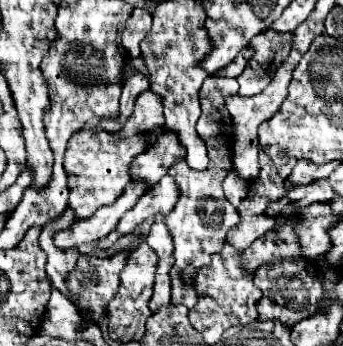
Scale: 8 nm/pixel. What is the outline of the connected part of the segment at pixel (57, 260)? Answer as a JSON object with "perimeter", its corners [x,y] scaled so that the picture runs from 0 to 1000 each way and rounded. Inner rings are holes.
{"perimeter":[[[207,616],[184,621],[184,639],[172,639],[172,650],[149,650],[149,662],[125,662],[114,702],[120,720],[137,737],[137,801],[149,812],[149,824],[160,835],[172,835],[195,864],[207,864],[207,841],[195,835],[195,801],[201,789],[219,777],[224,749],[230,749],[230,725],[224,720],[195,720],[195,731],[172,731],[172,720],[160,720],[149,685],[160,679],[160,668],[178,668],[195,656],[195,639],[207,639]]]}

